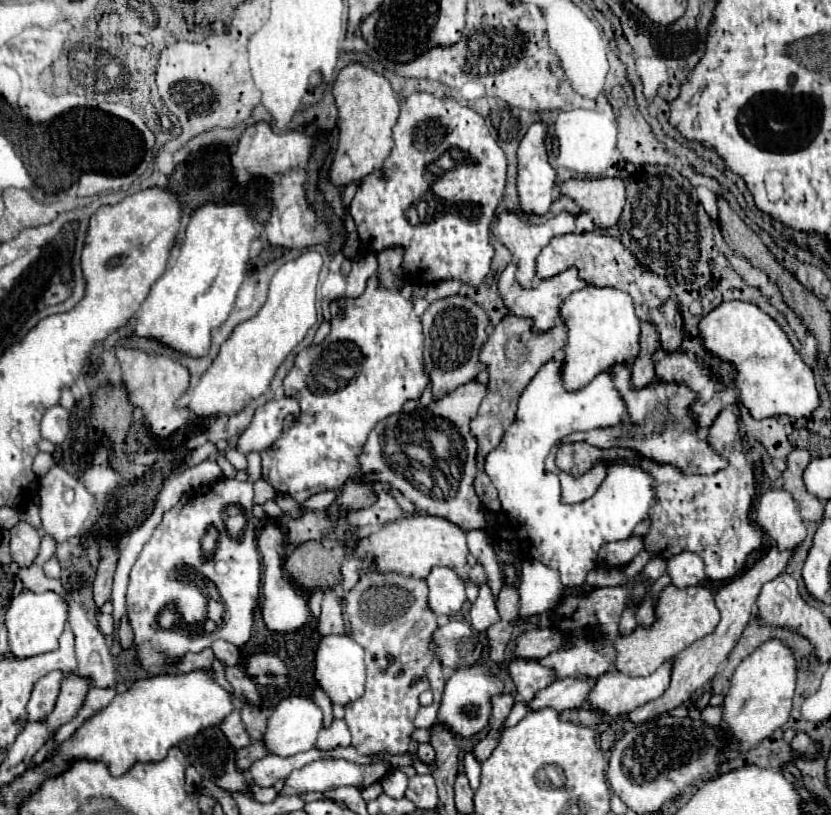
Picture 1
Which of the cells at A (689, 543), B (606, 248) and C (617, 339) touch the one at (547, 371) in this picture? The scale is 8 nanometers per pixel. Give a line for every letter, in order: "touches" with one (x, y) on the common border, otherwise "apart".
A: touches (647, 472)
B: apart
C: touches (582, 386)

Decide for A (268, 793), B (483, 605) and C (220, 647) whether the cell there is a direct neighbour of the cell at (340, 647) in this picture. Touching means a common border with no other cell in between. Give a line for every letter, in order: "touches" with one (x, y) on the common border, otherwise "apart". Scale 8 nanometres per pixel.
A: apart
B: apart
C: apart

